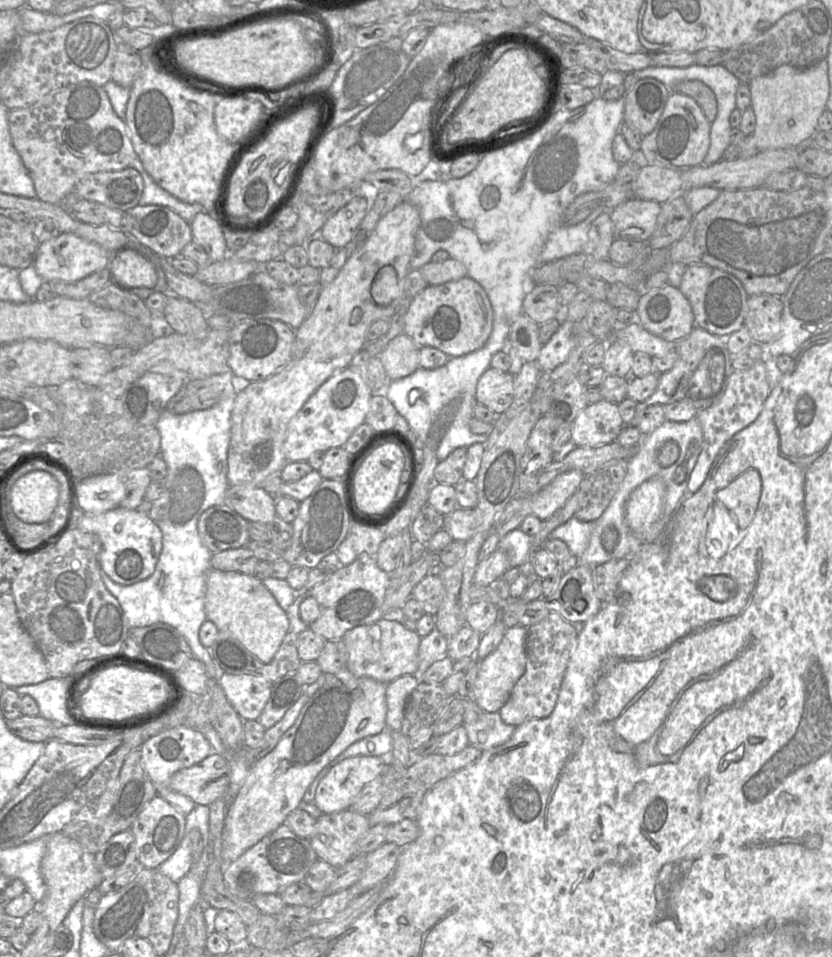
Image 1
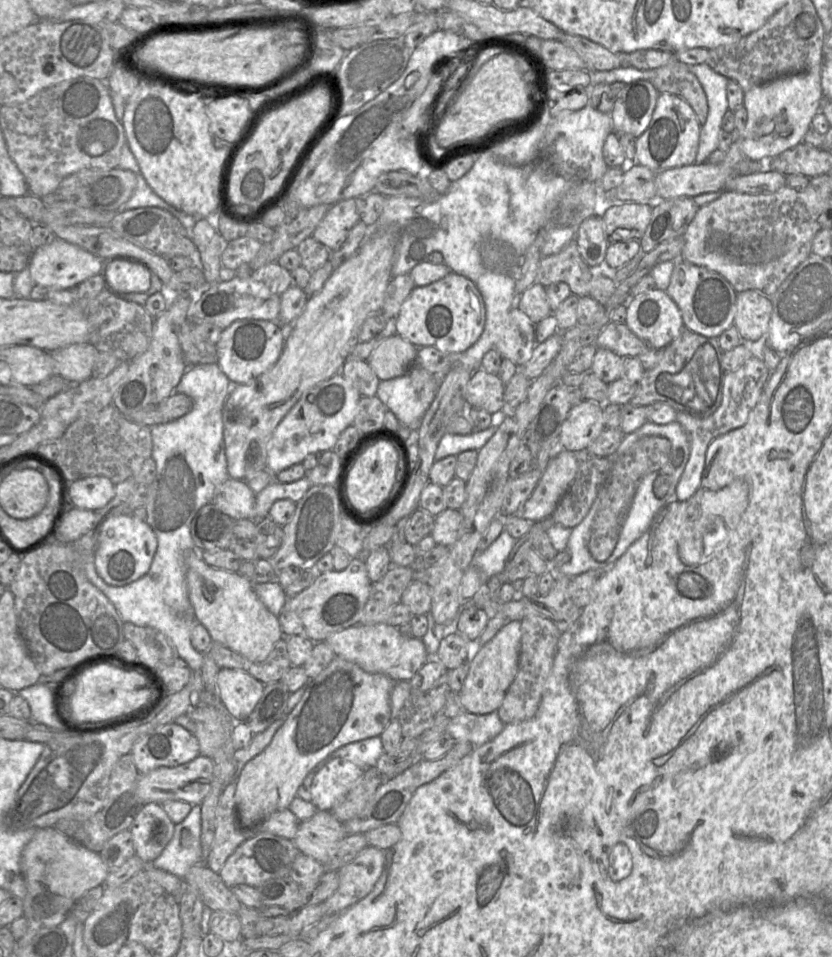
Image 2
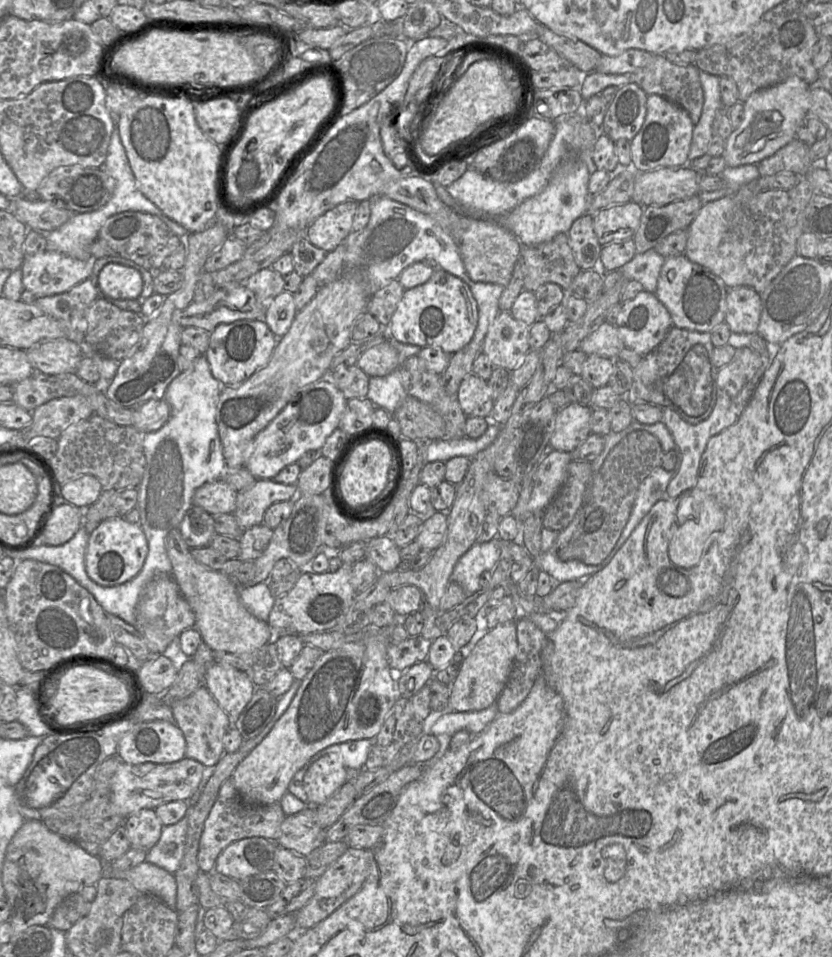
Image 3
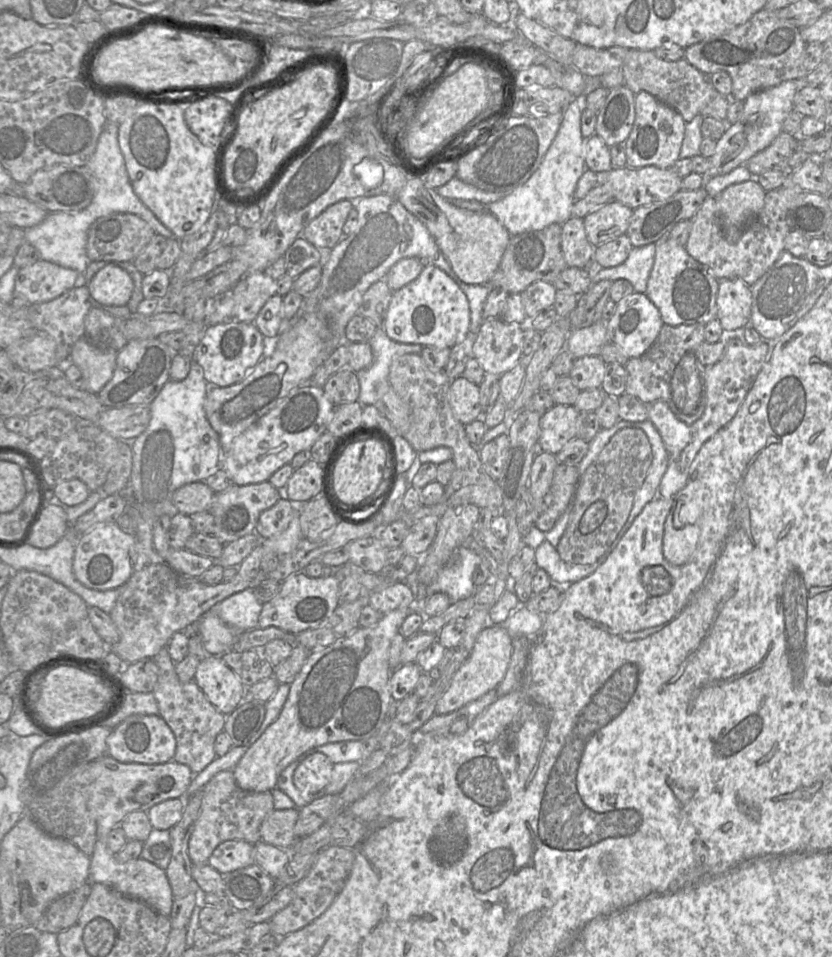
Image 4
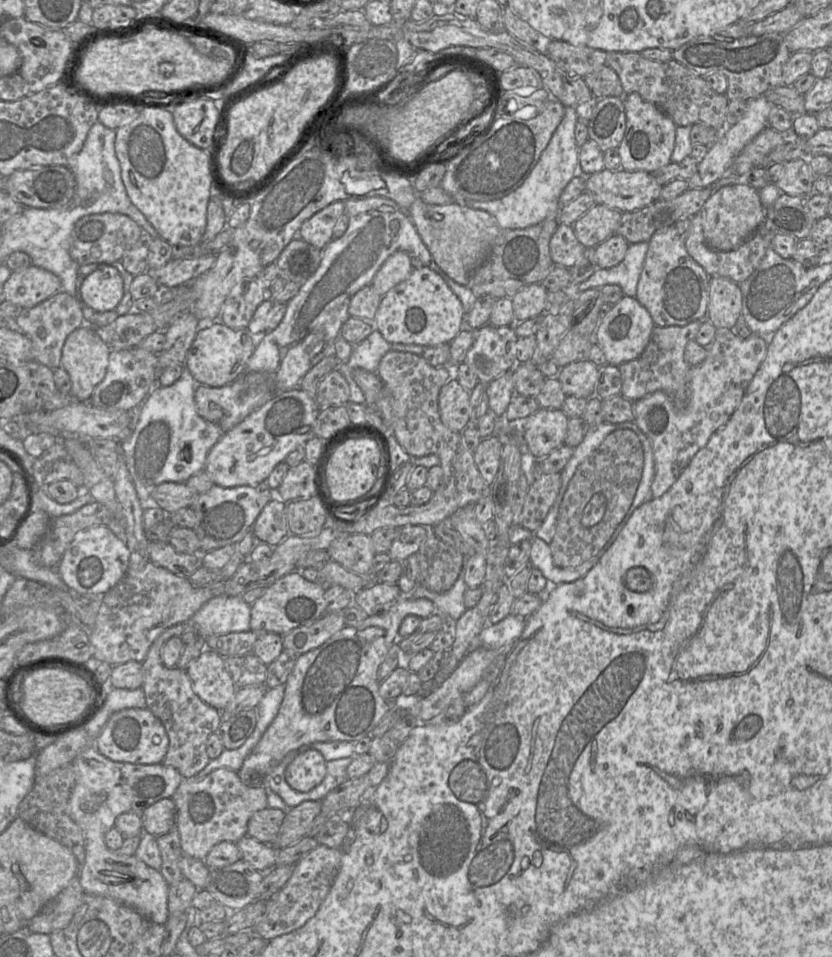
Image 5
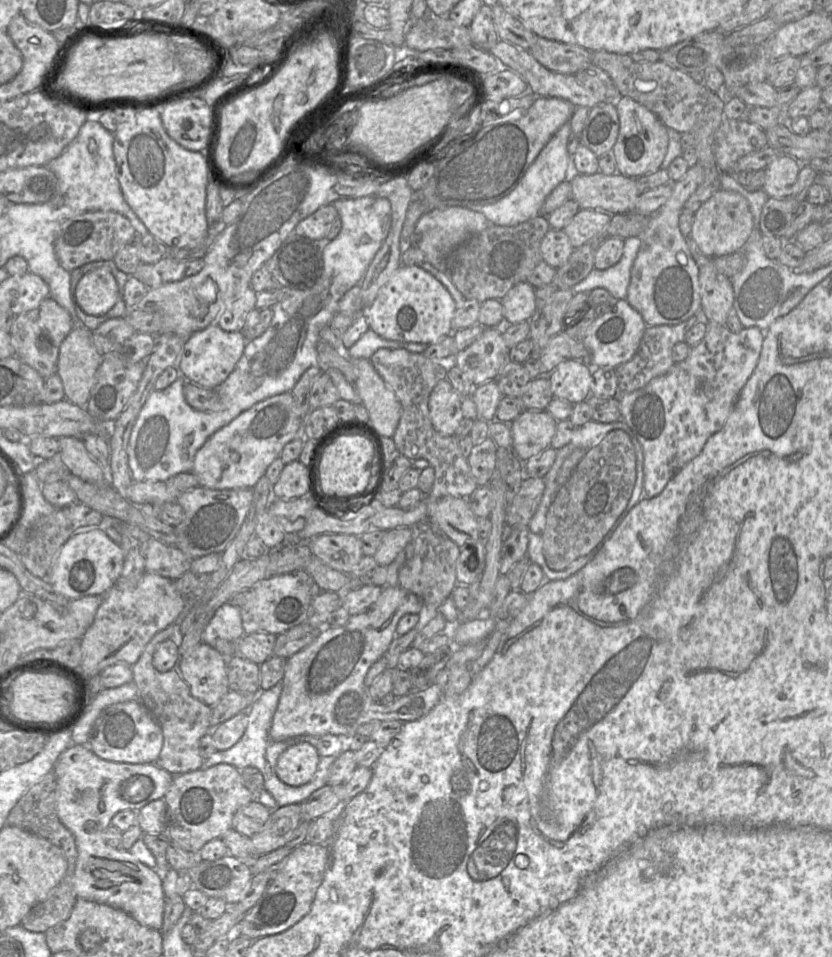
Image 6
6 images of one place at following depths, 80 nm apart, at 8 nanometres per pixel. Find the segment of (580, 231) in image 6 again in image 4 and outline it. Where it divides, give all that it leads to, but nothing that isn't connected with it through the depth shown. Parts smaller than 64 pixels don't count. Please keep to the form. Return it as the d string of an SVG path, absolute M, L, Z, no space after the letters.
M613 200L583 218L588 241L597 247L626 234L633 209Z

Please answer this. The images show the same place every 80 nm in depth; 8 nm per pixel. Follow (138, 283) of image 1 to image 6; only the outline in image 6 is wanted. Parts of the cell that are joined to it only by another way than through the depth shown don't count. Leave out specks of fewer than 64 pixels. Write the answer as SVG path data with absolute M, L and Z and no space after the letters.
M100 267L82 277L73 296L76 308L88 315L103 316L116 304L119 289L111 270Z

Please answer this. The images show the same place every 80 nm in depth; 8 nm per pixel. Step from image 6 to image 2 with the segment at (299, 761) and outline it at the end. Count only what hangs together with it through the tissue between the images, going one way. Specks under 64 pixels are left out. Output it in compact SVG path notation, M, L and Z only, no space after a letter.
M345 758L327 761L313 778L311 803L320 811L332 810L367 769Z

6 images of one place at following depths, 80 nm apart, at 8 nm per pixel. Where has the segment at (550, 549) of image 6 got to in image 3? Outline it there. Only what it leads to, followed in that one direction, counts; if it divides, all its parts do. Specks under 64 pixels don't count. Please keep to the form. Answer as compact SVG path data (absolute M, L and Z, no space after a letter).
M643 430L635 431L635 432L628 434L610 451L605 461L601 465L600 469L598 471L593 472L592 479L591 479L589 488L587 490L586 496L585 496L584 503L582 507L579 509L578 513L576 514L577 517L580 517L580 523L577 529L573 533L567 545L562 548L559 548L558 550L558 556L562 561L579 560L587 565L598 565L607 558L607 556L610 554L615 544L617 543L624 527L627 524L627 521L629 519L629 516L630 516L630 513L631 513L631 510L634 504L634 500L637 495L640 484L651 474L651 472L655 468L662 465L663 455L664 455L664 452L662 450L659 440L655 436L650 434L649 432L643 431Z

